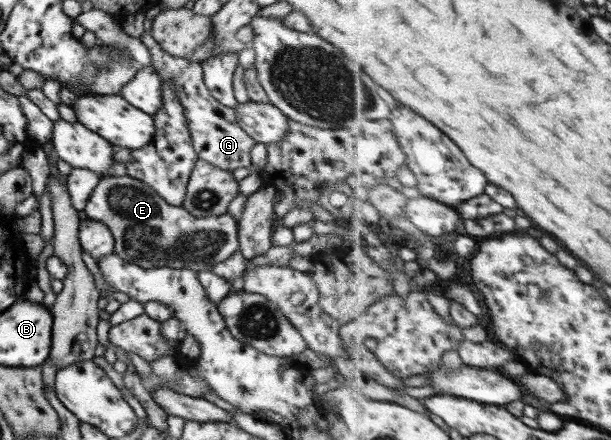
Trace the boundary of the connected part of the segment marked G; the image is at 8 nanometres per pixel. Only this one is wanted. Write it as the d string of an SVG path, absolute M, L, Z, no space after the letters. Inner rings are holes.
M144 31L141 41L150 51L154 70L158 72L160 78L166 79L166 81L174 81L174 85L177 86L178 97L184 108L194 151L199 160L204 160L228 173L232 173L238 168L253 170L250 152L254 148L256 140L240 127L235 108L229 108L214 99L214 96L206 87L206 83L204 83L201 63L196 64L196 62L190 62L187 58L168 55L154 40L149 31Z

